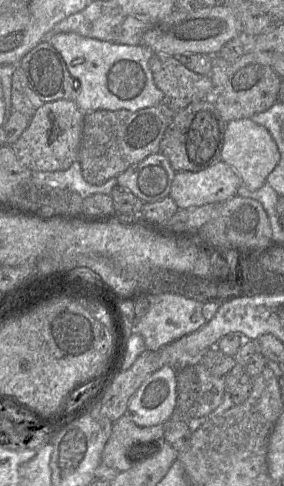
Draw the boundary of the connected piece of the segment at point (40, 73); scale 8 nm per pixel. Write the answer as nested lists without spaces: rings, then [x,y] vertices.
[[[48,41],[33,48],[18,66],[23,70],[30,89],[43,103],[75,100],[79,82],[73,79],[62,56]]]

